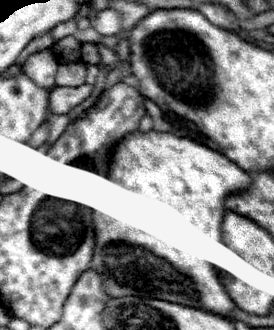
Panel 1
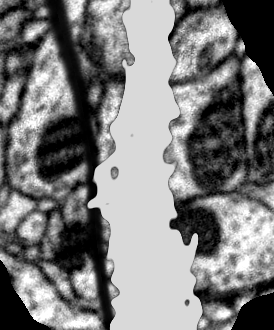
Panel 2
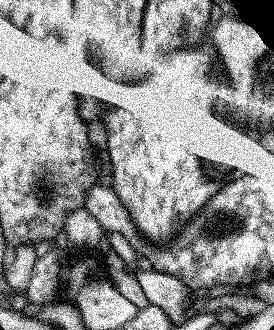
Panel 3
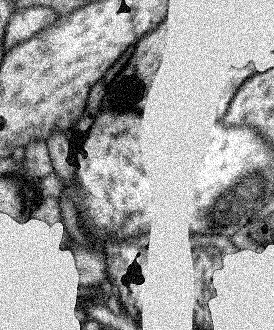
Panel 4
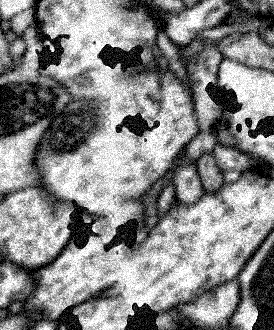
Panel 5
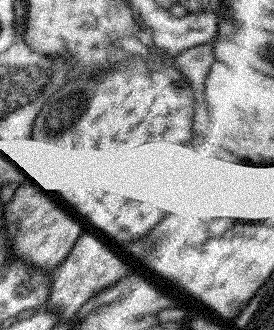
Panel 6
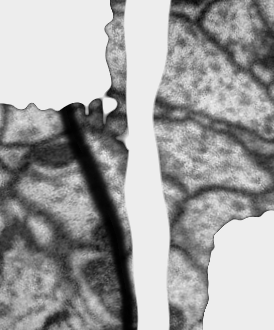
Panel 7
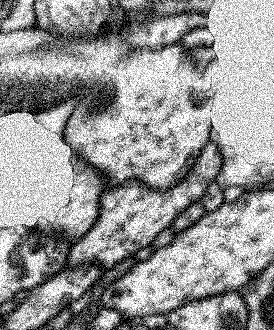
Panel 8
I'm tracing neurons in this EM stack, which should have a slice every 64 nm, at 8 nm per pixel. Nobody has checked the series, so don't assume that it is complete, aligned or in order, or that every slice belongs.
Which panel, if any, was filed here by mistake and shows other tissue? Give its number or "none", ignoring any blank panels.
none

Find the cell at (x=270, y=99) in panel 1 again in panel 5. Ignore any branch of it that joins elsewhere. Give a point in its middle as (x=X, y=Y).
(x=193, y=248)

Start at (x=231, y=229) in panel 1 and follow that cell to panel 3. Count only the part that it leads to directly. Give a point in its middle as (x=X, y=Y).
(x=177, y=13)

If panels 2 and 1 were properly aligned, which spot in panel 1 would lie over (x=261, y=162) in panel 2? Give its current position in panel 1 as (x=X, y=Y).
(x=111, y=304)

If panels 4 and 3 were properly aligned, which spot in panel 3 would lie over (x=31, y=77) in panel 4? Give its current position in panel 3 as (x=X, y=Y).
(x=16, y=170)

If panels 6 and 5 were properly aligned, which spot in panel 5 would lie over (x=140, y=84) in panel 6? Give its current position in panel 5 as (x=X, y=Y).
(x=151, y=81)

